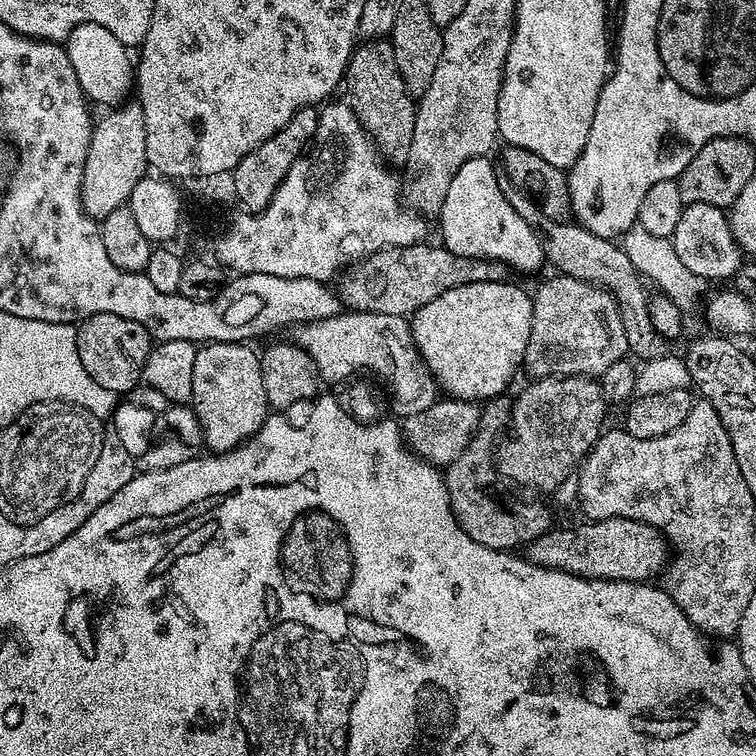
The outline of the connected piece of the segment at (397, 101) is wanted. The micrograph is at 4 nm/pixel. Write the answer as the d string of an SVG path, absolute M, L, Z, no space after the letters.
M381 38L357 43L348 59L348 69L344 72L342 84L345 89L348 87L346 102L352 107L353 114L372 141L373 148L385 161L403 165L407 161L412 141L417 101L408 92L406 83L398 72L394 50L389 41Z

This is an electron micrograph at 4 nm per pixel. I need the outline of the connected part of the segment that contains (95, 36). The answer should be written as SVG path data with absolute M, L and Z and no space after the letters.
M74 26L66 47L70 66L74 66L74 74L78 74L78 86L93 105L119 106L129 99L128 91L131 93L134 88L134 60L133 57L132 60L128 57L131 56L129 49L118 42L118 38L114 38L114 34L106 30L106 26Z

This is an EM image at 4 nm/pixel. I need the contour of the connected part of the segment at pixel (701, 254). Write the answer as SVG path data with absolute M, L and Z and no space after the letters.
M706 202L685 204L682 218L678 218L678 227L670 239L686 270L705 282L735 277L742 263L742 253L728 225L725 209L718 206L710 206Z

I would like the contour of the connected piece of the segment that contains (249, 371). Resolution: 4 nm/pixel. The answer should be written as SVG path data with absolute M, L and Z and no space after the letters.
M247 343L238 344L205 344L197 347L194 358L194 390L190 407L195 412L200 429L204 435L204 448L209 453L229 452L249 440L270 415L266 389L262 386L262 370L257 349Z

